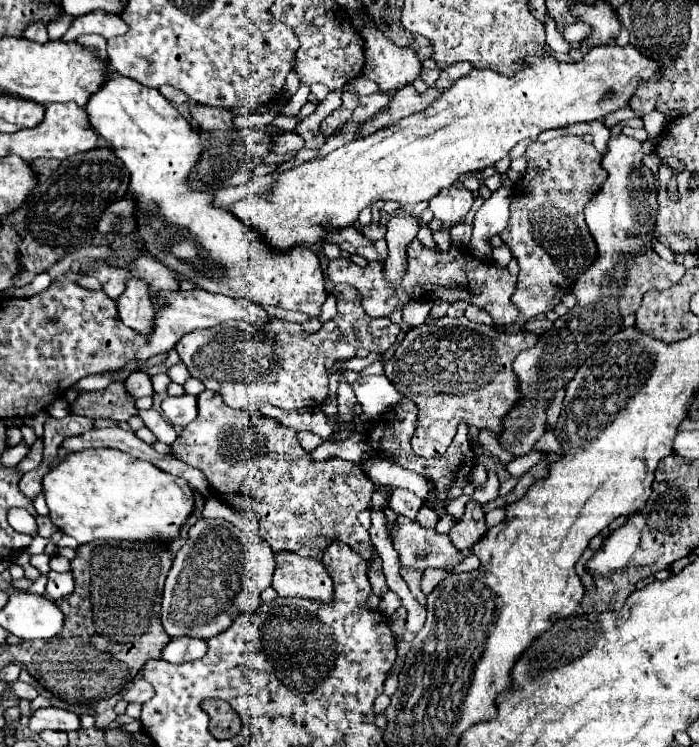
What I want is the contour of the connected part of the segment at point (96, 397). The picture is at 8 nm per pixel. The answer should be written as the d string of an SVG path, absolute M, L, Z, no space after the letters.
M123 381L111 383L103 391L83 391L79 397L71 403L71 413L83 415L83 417L109 417L115 421L127 421L129 417L137 415L139 409L135 407L135 401Z

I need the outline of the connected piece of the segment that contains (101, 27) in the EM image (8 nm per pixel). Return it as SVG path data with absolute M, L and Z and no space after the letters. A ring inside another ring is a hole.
M93 11L93 13L85 13L85 17L75 17L69 31L63 35L63 41L75 41L79 35L87 35L87 33L97 33L103 35L105 39L111 39L127 33L127 25L119 15Z

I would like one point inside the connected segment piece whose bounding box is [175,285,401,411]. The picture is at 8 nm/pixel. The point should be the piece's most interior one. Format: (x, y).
(288, 369)

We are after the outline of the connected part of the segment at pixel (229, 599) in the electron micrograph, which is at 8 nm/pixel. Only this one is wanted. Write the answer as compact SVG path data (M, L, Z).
M199 519L189 529L185 545L177 551L173 565L169 569L163 603L161 603L161 623L171 637L189 635L199 639L209 639L225 631L233 619L241 613L253 613L259 607L259 595L269 587L269 579L275 569L273 551L269 545L251 531L243 531L225 519Z

